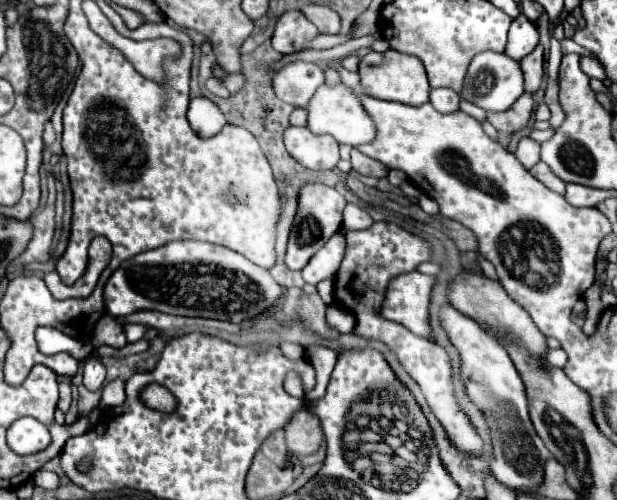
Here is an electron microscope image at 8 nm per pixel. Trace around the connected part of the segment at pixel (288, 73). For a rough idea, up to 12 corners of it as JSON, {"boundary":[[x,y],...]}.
{"boundary":[[292,62],[274,74],[282,102],[304,108],[320,84],[322,68]]}

